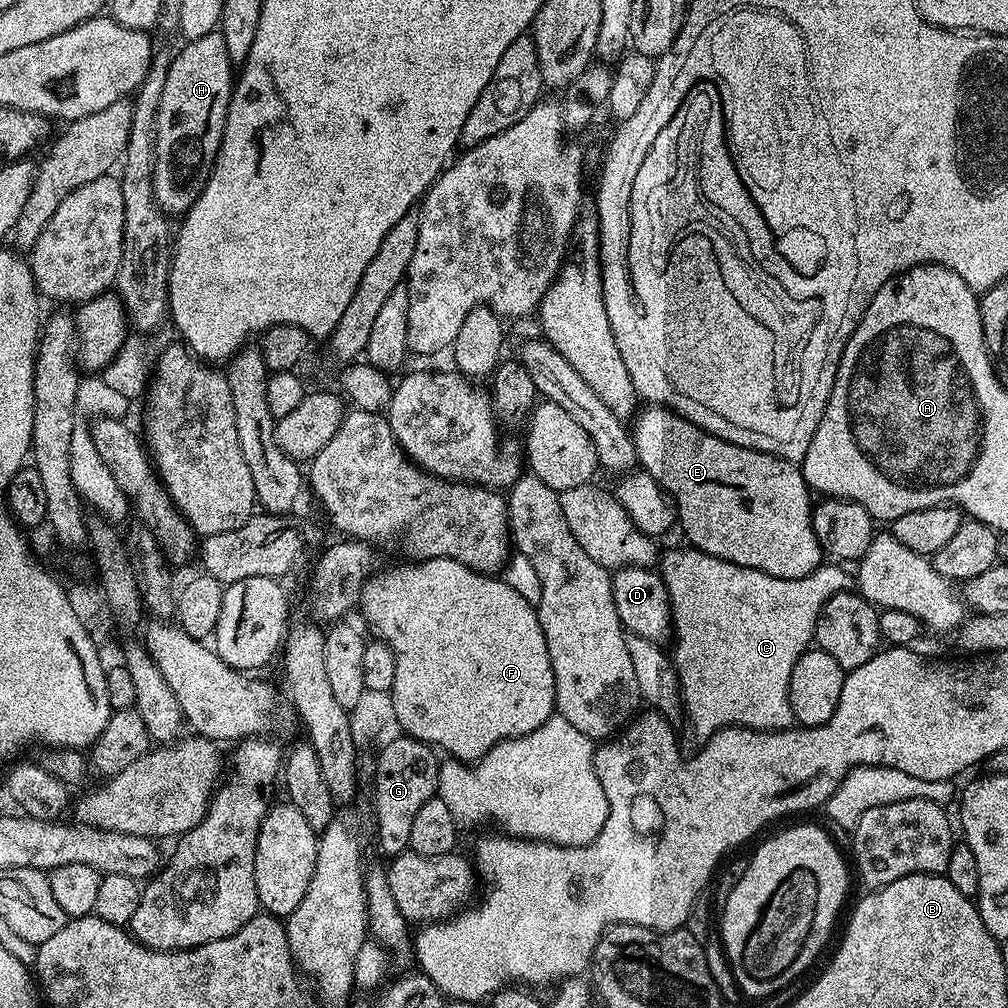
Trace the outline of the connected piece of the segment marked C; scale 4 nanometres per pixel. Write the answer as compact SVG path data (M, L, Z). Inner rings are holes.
M683 546L684 548L672 548L668 553L661 555L658 560L658 571L660 573L660 578L663 580L664 585L666 586L666 590L668 591L668 598L670 600L670 606L672 607L672 626L674 629L674 645L676 644L676 652L674 651L674 663L676 665L676 672L680 676L680 694L682 697L682 708L686 713L686 716L689 716L692 719L692 724L696 727L696 732L700 735L700 738L707 738L709 736L715 735L716 732L719 732L721 729L725 727L725 725L729 724L732 726L748 726L753 723L752 715L755 712L784 712L784 714L791 713L792 707L790 706L790 694L788 691L790 690L790 674L794 670L794 662L798 662L798 658L803 652L808 651L810 645L813 643L814 637L816 635L816 623L818 622L818 614L822 610L822 606L828 601L832 595L836 592L851 592L854 588L854 576L850 571L847 572L847 567L841 566L836 562L824 562L821 563L820 567L815 568L814 571L808 576L803 576L802 578L790 578L787 580L786 578L774 578L770 574L766 574L762 570L754 570L753 568L743 568L742 566L738 566L737 564L731 564L730 562L726 562L725 560L719 560L718 558L714 558L710 554L706 554L705 552L700 552L696 548L691 546Z

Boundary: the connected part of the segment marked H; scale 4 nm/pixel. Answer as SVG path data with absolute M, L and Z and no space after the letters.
M218 30L202 38L189 40L184 46L173 55L156 115L156 200L169 218L183 217L184 213L191 210L210 178L222 142L228 103L234 87L234 66L226 53L226 40Z

